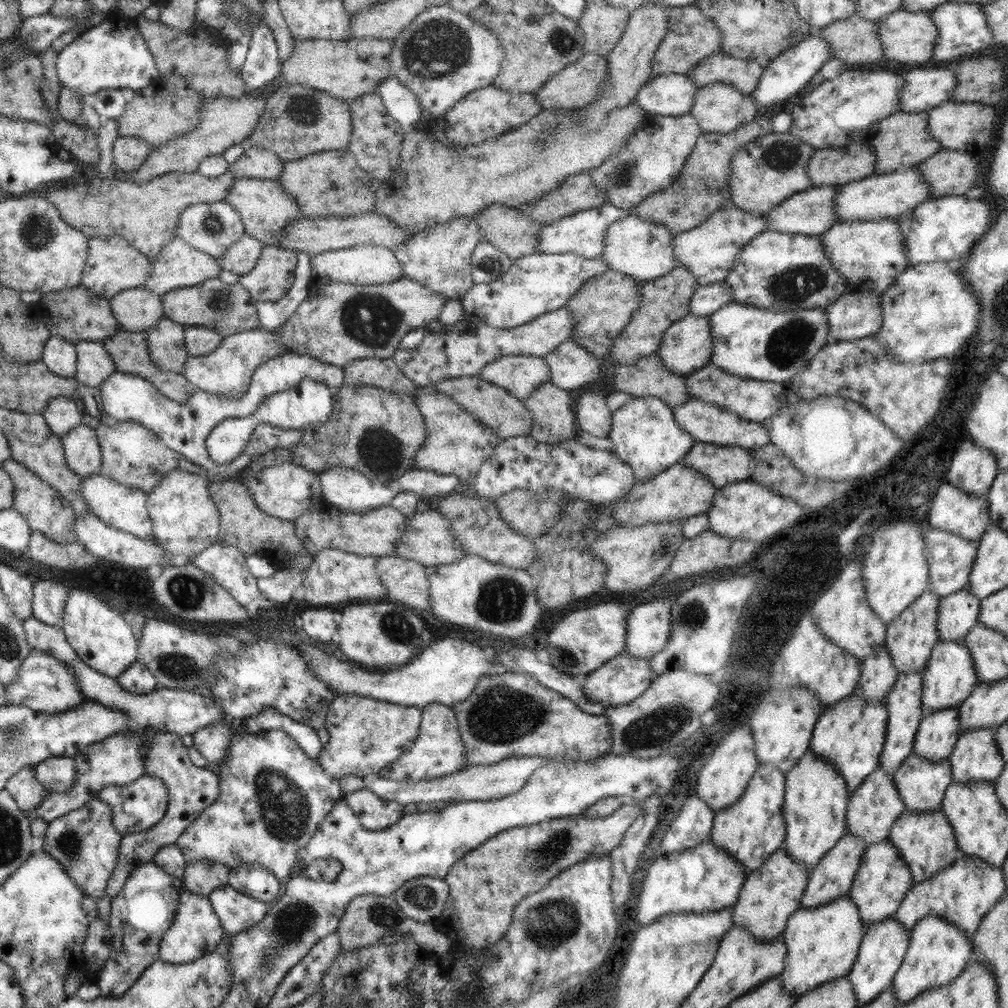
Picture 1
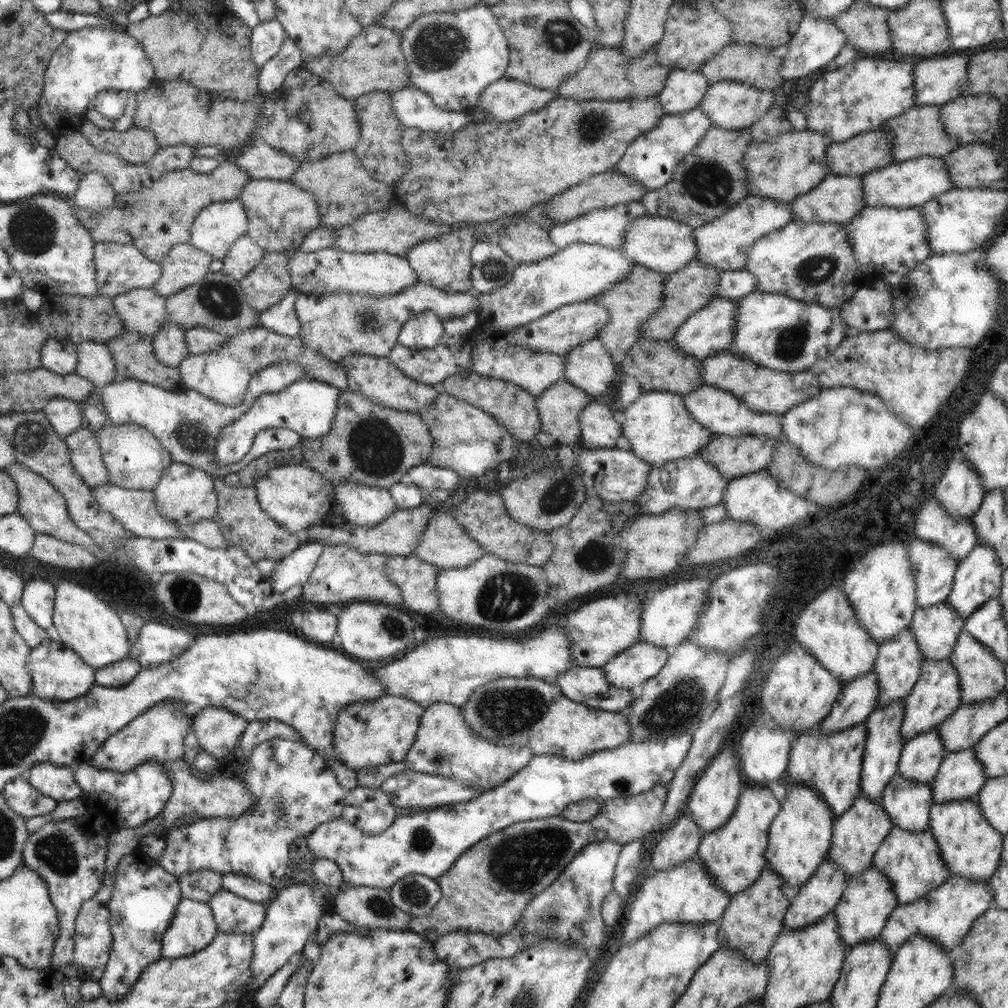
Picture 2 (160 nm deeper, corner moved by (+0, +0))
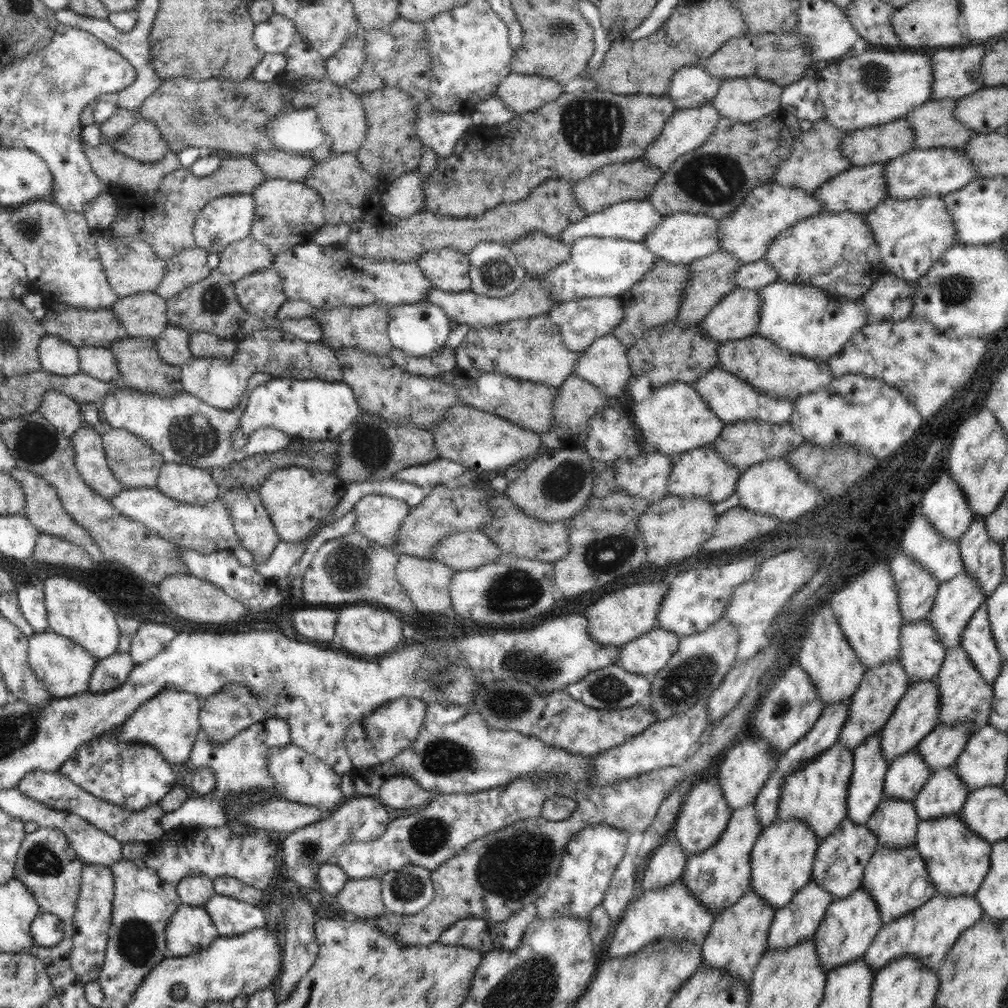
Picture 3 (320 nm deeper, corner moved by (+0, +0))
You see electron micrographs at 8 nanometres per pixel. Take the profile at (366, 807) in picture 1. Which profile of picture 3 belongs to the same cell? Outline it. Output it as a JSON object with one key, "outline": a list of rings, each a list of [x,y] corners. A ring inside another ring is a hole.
{"outline":[[[355,796],[345,799],[326,817],[288,833],[286,839],[281,842],[283,862],[288,878],[300,884],[303,892],[317,888],[317,870],[323,864],[337,864],[337,856],[341,852],[342,845],[349,842],[376,840],[384,834],[390,822],[385,807],[378,796]]]}

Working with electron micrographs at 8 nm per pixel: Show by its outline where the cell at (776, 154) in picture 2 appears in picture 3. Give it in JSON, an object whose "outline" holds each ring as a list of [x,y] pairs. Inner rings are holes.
{"outline":[[[822,119],[813,123],[812,128],[795,140],[791,155],[777,166],[772,181],[780,186],[800,188],[806,194],[816,194],[818,188],[828,182],[832,177],[848,170],[851,162],[841,153],[841,144],[846,133],[836,128],[831,122]]]}

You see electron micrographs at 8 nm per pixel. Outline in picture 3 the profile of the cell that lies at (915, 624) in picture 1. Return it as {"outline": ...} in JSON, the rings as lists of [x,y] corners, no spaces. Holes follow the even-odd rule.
{"outline":[[[898,658],[866,671],[864,680],[852,696],[852,704],[850,704],[847,716],[848,720],[844,722],[844,728],[842,728],[837,742],[844,748],[854,750],[857,746],[860,746],[860,743],[864,742],[864,739],[868,739],[874,733],[881,731],[884,724],[888,722],[888,717],[900,704],[900,700],[908,691],[909,686],[910,678],[906,675],[902,662]]]}

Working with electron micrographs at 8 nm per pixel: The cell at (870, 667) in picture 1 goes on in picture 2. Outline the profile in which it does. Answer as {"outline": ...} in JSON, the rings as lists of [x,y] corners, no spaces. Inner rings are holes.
{"outline":[[[874,672],[866,673],[848,681],[830,712],[820,723],[824,735],[844,731],[854,725],[864,724],[867,716],[878,706],[880,685]]]}

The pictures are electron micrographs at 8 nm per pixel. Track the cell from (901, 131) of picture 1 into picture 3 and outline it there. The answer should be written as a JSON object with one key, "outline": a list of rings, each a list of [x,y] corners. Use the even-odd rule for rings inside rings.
{"outline":[[[952,97],[942,100],[930,98],[904,116],[915,134],[913,148],[964,149],[974,133],[956,118],[956,105]]]}

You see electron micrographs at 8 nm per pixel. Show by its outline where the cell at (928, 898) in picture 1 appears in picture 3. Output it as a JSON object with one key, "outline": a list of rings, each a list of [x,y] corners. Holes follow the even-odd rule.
{"outline":[[[936,894],[916,910],[888,924],[883,924],[862,957],[874,971],[880,970],[888,963],[903,956],[913,956],[923,966],[936,969],[963,932],[972,928],[983,918],[985,918],[984,912],[975,895],[945,896]]]}

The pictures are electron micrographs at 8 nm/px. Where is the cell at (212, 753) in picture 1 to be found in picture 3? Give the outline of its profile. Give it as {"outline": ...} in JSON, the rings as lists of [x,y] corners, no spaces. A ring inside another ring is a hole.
{"outline":[[[236,683],[203,700],[198,720],[200,731],[206,735],[206,738],[212,743],[221,745],[247,730],[252,724],[267,720],[268,716],[268,711],[260,706],[258,696],[254,696],[246,686]]]}

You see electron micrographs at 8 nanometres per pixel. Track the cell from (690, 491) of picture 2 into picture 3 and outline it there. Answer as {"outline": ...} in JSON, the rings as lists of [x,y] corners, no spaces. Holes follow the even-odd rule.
{"outline":[[[713,443],[683,452],[678,461],[671,460],[671,475],[668,477],[669,495],[680,498],[700,497],[712,504],[723,501],[735,492],[741,475],[733,464],[724,462],[713,447]]]}

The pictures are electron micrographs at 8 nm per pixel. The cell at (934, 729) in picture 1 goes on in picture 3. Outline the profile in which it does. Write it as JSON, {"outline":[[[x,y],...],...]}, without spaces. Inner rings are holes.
{"outline":[[[917,749],[896,757],[889,762],[883,786],[884,798],[914,801],[931,774]]]}

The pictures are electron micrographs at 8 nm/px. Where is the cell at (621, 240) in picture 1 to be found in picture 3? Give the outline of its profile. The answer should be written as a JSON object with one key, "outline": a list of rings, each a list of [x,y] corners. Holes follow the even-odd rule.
{"outline":[[[676,213],[660,219],[658,226],[650,233],[644,236],[641,243],[656,254],[656,258],[662,258],[672,264],[690,265],[696,259],[702,259],[712,253],[719,251],[718,220],[700,214]]]}

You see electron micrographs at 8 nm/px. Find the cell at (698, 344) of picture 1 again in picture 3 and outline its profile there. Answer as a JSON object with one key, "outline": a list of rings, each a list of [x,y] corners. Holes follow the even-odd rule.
{"outline":[[[735,287],[722,297],[699,324],[718,344],[755,335],[760,321],[761,298],[756,289]]]}

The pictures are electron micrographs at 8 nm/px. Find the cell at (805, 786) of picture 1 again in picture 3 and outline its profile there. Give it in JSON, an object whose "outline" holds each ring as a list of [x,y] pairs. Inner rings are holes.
{"outline":[[[776,820],[763,828],[750,853],[750,889],[776,910],[789,904],[794,895],[811,881],[819,842],[813,830],[799,820]]]}

